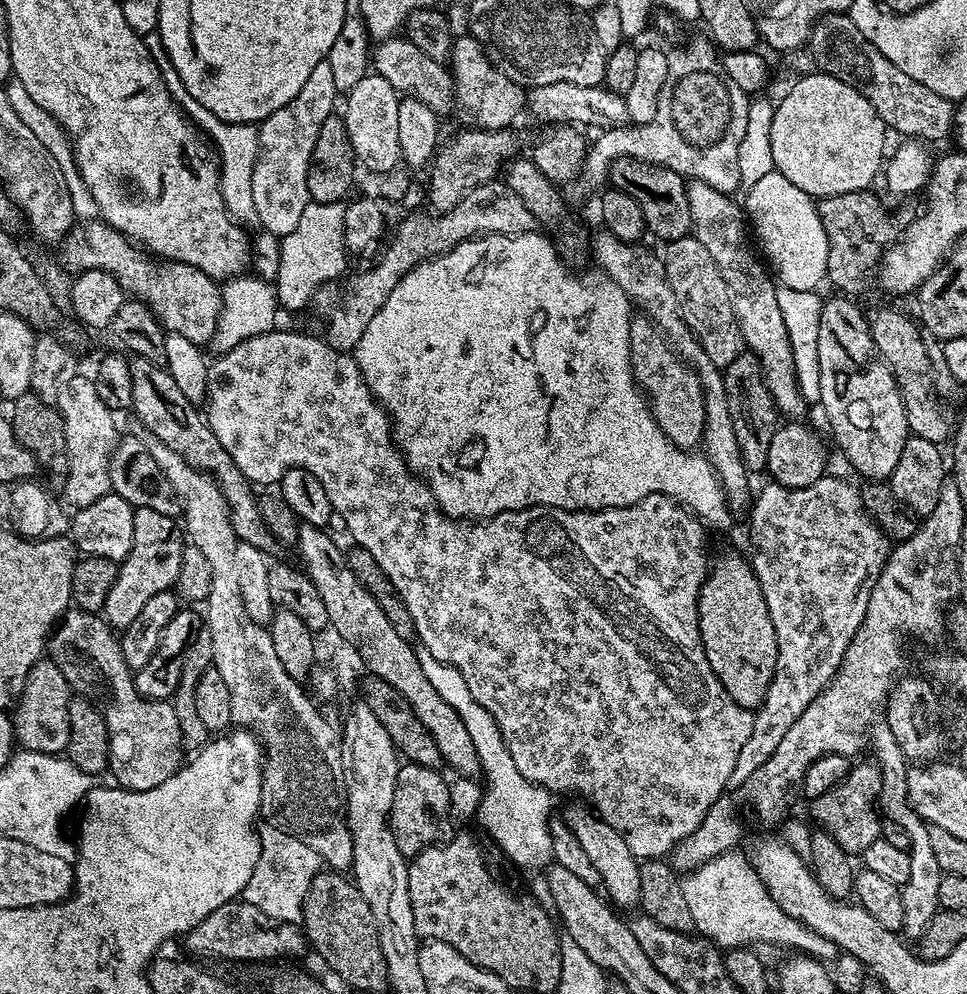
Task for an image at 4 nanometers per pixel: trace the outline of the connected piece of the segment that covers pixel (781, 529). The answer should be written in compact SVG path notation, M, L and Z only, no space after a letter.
M825 474L821 480L810 486L787 488L775 482L768 482L764 489L755 493L748 516L748 532L752 535L752 548L756 557L751 557L752 569L756 572L766 598L766 610L770 610L770 622L774 622L774 634L778 638L778 662L774 666L774 678L762 693L764 701L755 709L752 717L750 738L734 762L732 784L739 786L778 750L778 742L794 722L798 714L814 702L814 698L836 676L846 650L862 626L866 614L867 599L861 598L860 587L864 579L880 575L888 560L890 541L878 525L868 516L862 506L860 488L847 484L832 474Z

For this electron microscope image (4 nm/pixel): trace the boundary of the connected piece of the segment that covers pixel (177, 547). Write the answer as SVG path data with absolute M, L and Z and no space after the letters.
M135 509L132 549L126 559L119 561L114 586L110 586L110 594L106 594L104 603L102 616L109 628L122 630L130 626L130 622L134 622L134 617L142 611L142 606L146 606L147 600L154 598L154 594L169 591L175 585L185 547L185 537L173 517L158 514L158 510Z

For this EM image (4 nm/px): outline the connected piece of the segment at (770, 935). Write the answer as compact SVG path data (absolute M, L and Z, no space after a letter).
M740 850L724 852L719 858L704 863L702 867L687 873L681 884L690 914L694 917L695 931L721 949L738 948L762 941L775 943L781 948L792 946L795 951L821 962L835 961L839 955L836 944L785 914L757 876L751 859L748 856L746 858Z

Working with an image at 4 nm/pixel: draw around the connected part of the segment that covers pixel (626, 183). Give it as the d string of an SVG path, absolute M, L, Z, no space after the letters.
M629 159L616 161L610 169L611 176L611 183L615 187L630 194L630 198L634 198L638 206L642 206L645 229L651 235L653 232L661 242L677 240L692 232L692 201L685 177L660 164Z

